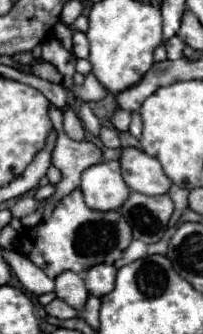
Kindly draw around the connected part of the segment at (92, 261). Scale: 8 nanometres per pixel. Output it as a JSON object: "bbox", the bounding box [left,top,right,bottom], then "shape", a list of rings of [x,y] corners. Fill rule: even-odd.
{"bbox":[17,189,131,279],"shape":[[[75,189],[61,199],[49,221],[41,221],[33,229],[21,229],[21,233],[17,233],[17,251],[55,279],[63,271],[83,273],[97,263],[115,263],[131,241],[129,223],[119,211],[93,211],[85,205],[81,191]]]}

